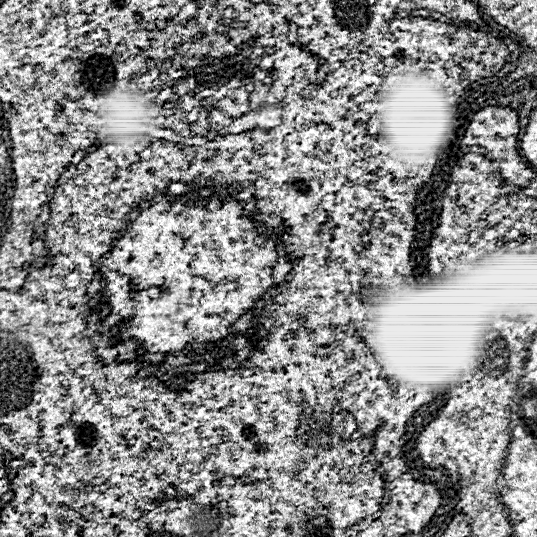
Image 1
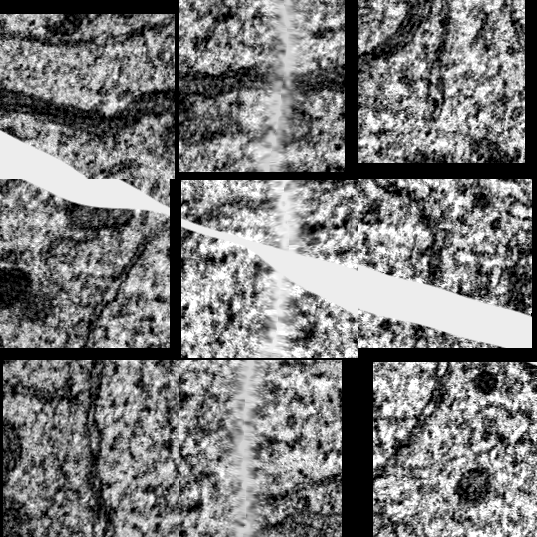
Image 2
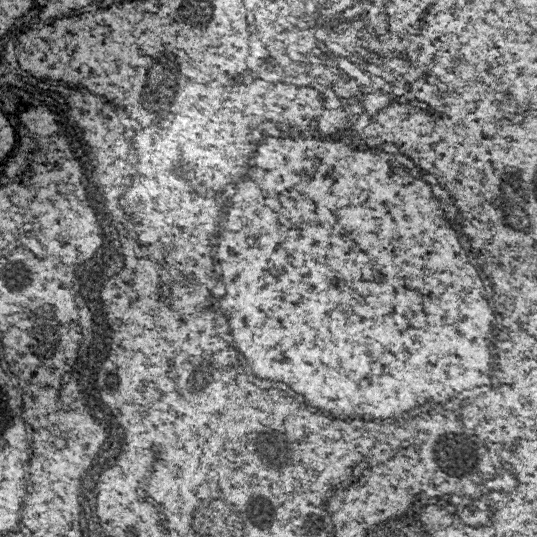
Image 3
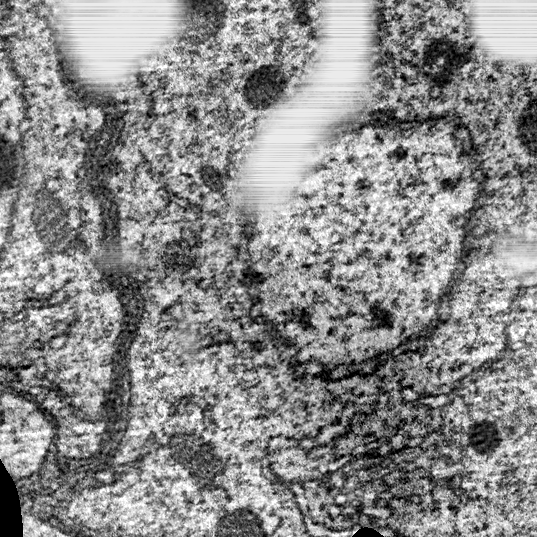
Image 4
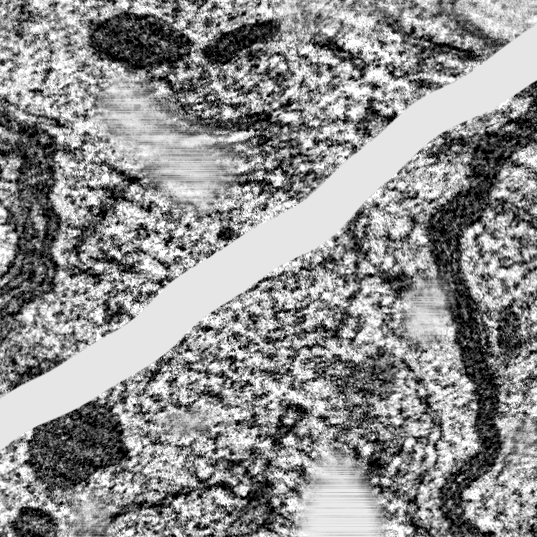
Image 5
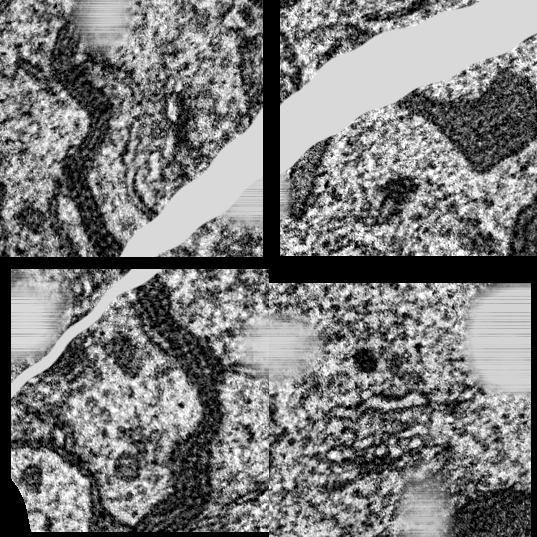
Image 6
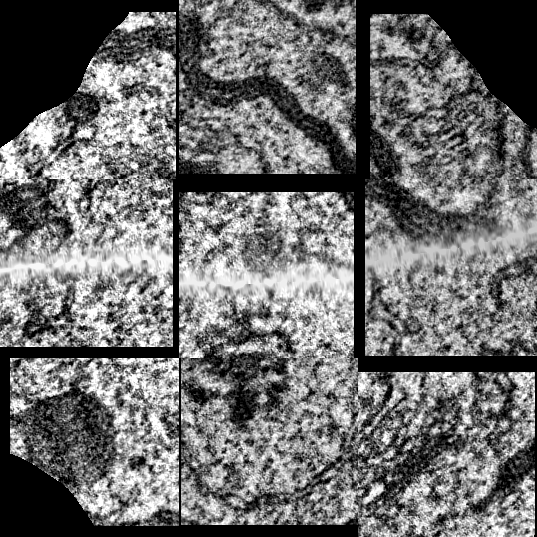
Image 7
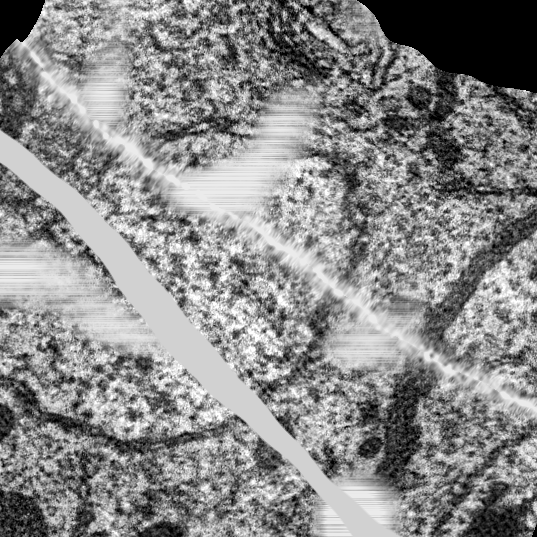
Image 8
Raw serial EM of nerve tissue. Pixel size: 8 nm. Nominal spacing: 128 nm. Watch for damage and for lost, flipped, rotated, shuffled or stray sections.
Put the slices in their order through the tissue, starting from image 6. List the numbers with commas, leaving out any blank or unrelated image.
6, 5, 7, 1, 4, 3, 8, 2

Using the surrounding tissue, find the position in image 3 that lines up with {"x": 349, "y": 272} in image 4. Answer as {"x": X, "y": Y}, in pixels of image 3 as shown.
{"x": 332, "y": 253}

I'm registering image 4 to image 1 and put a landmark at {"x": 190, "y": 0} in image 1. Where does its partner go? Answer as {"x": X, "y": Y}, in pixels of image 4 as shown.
{"x": 399, "y": 520}

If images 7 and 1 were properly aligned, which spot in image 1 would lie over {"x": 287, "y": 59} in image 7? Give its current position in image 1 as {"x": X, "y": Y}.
{"x": 472, "y": 397}

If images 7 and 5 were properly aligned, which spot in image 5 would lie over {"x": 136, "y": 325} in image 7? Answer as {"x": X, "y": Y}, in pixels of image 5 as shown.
{"x": 197, "y": 424}

